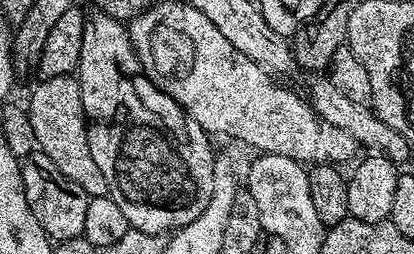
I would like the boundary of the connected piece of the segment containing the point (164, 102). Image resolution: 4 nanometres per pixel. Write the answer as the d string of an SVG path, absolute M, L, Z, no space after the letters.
M108 19L104 23L88 23L84 27L77 69L81 106L87 119L89 150L107 183L107 195L117 202L117 206L121 206L132 229L152 234L171 234L193 222L193 218L197 218L197 214L209 206L217 159L216 153L211 153L212 137L148 76L123 72L123 64L136 63L130 33L118 20Z

